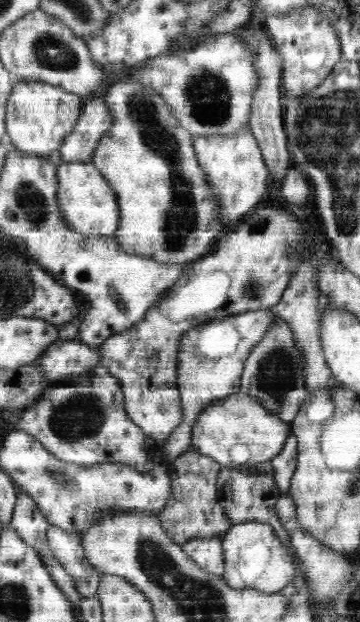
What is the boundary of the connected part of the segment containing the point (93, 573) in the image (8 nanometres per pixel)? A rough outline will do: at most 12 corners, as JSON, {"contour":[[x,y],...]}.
{"contour":[[49,525],[54,558],[81,597],[97,595],[100,573],[87,560],[81,535]]}

